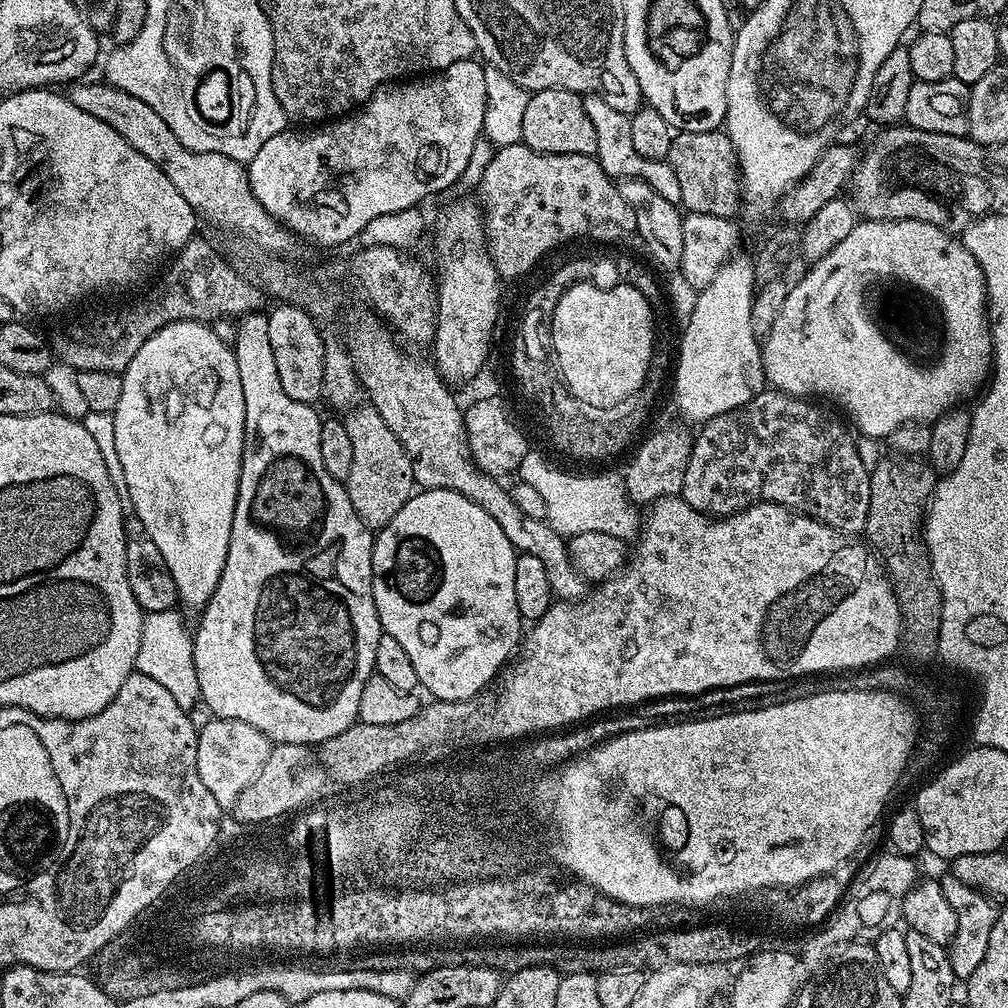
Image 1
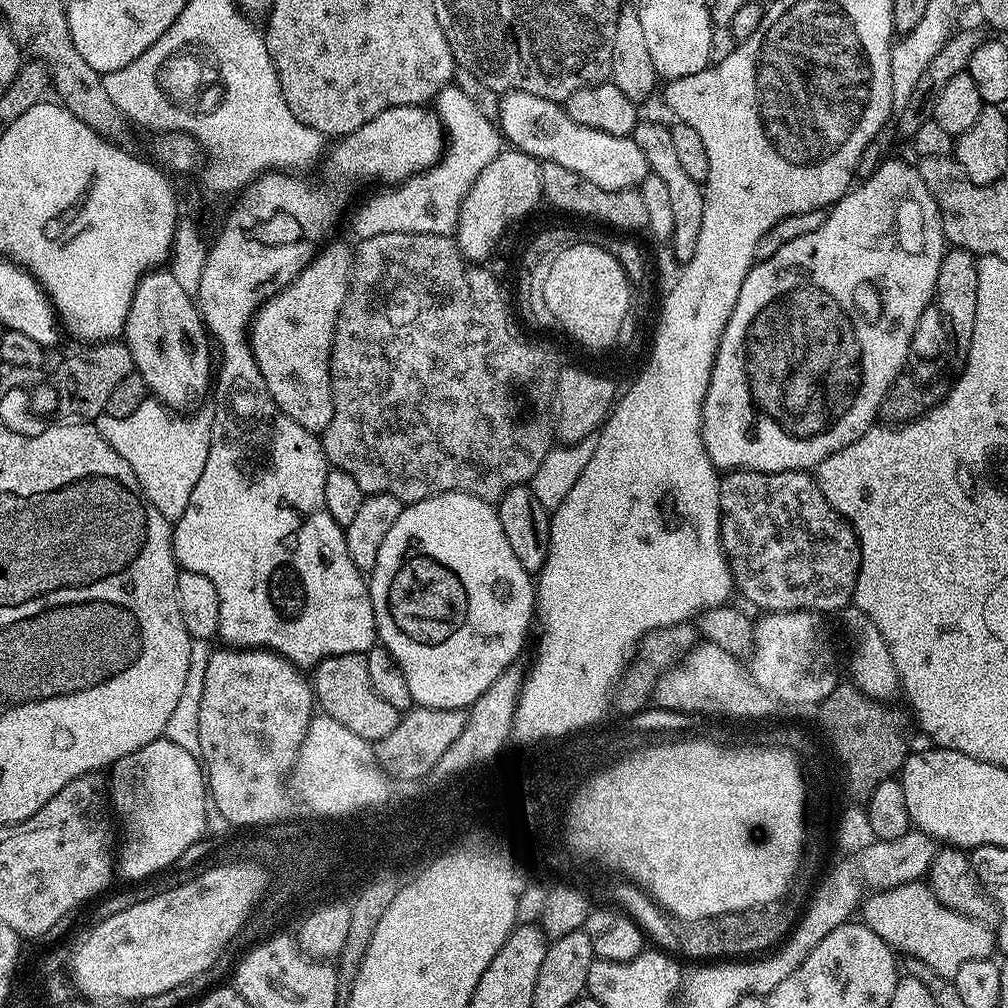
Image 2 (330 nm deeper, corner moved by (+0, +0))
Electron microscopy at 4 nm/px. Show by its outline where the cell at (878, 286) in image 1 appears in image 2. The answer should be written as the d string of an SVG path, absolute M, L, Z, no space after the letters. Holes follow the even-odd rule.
M887 159L874 170L874 174L862 180L862 186L853 187L845 196L831 208L827 209L822 226L810 234L802 234L802 238L794 238L794 242L786 242L782 250L770 254L770 258L756 260L751 270L746 274L746 282L742 282L742 290L738 294L738 302L734 302L734 314L730 314L730 322L726 322L726 330L722 330L722 338L718 342L718 354L714 358L714 366L710 374L710 386L706 390L706 398L702 406L702 442L706 446L706 454L711 458L712 465L717 470L747 470L749 472L803 472L815 469L816 465L821 464L830 454L850 446L868 428L873 427L877 419L880 403L890 390L890 386L905 371L908 362L908 351L910 350L910 334L914 334L914 326L918 323L918 317L922 310L926 310L933 303L936 295L936 283L938 282L938 266L942 266L942 258L946 251L946 224L942 219L940 207L936 204L936 199L930 194L926 182L922 182L919 167L915 163L907 164L904 160Z

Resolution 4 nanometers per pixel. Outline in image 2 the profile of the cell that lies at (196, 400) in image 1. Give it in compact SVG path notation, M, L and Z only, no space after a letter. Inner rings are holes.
M153 270L141 276L130 302L130 314L126 314L123 343L132 355L132 367L146 382L149 393L161 404L184 414L195 409L204 395L209 395L214 384L214 352L210 347L200 309L193 297L174 282L168 270Z

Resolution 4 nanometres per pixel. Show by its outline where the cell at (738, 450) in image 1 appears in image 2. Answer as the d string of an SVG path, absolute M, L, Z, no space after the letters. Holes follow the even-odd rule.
M728 470L720 476L720 541L722 550L728 559L728 565L732 571L732 583L735 591L740 592L753 604L765 612L810 612L813 614L825 614L824 612L836 612L849 607L853 603L852 595L860 569L860 539L856 537L856 531L844 517L839 516L826 502L822 490L816 484L815 475L811 471L803 472L749 472L747 470Z

